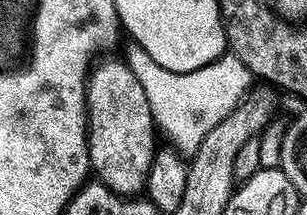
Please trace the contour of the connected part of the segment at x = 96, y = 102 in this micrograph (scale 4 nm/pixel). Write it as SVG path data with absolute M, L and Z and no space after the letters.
M126 62L103 63L90 72L85 85L87 96L87 144L94 178L115 194L135 197L147 186L147 174L153 165L157 143L155 118L149 109L149 97L141 89Z

